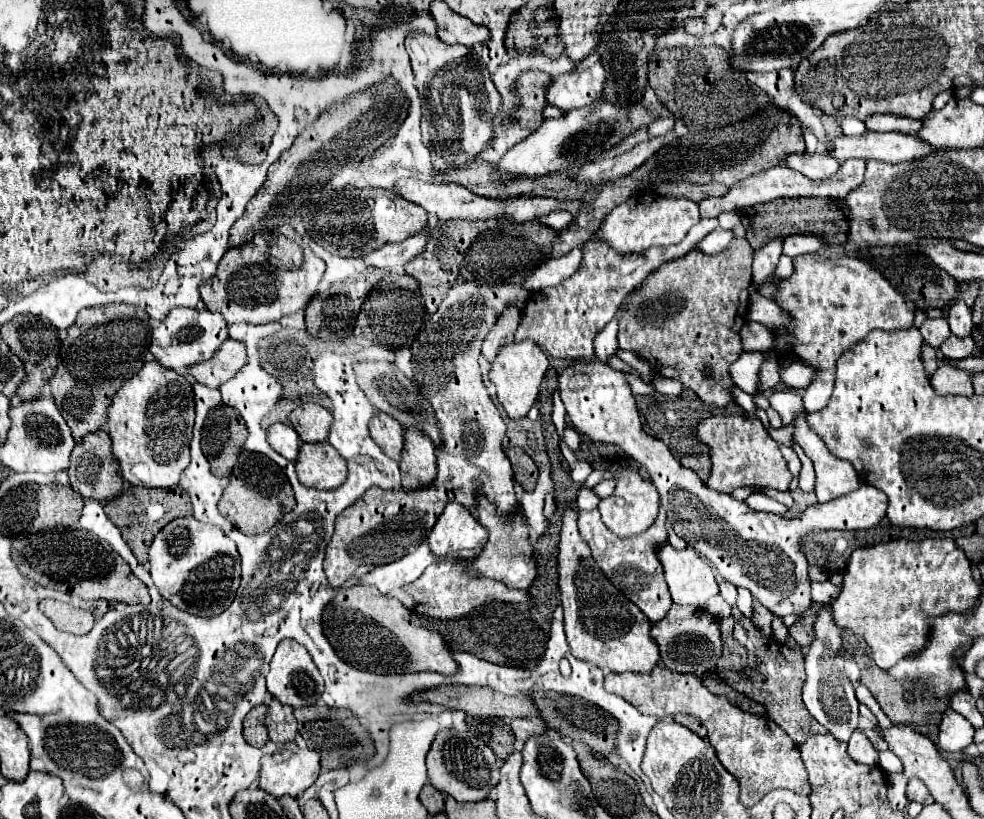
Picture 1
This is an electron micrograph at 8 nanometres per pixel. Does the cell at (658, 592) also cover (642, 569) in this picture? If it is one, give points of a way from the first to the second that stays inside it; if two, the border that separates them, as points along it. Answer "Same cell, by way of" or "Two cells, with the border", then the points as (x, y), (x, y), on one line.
Same cell, by way of (651, 579)

